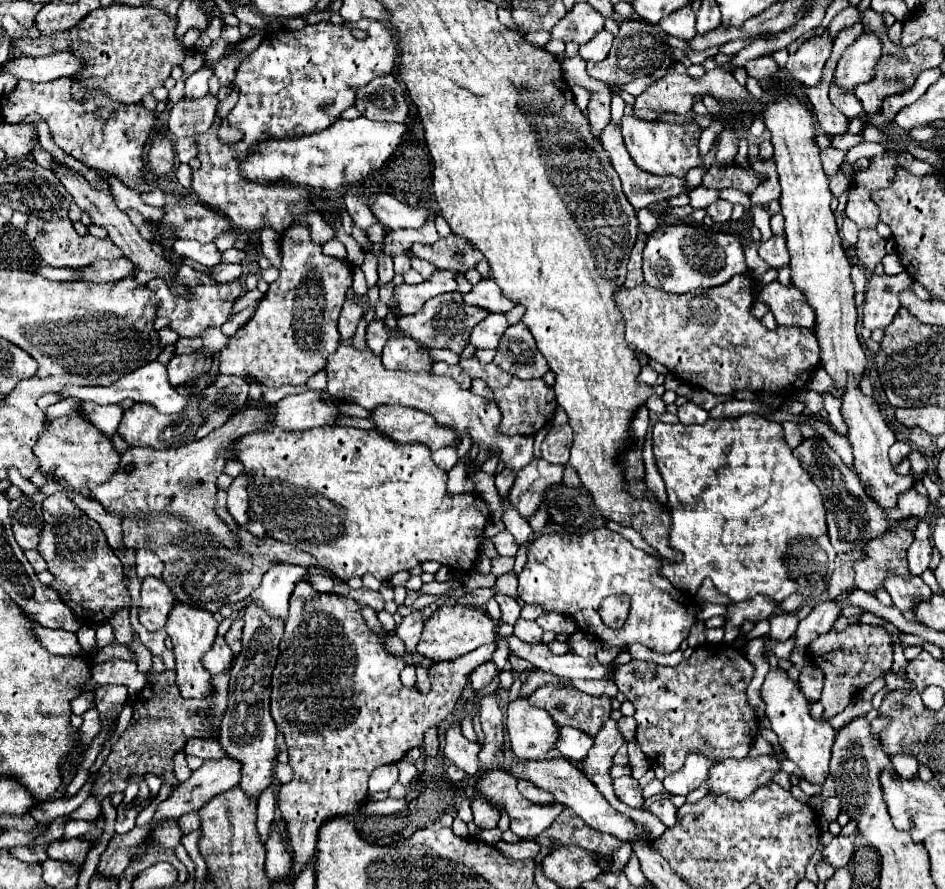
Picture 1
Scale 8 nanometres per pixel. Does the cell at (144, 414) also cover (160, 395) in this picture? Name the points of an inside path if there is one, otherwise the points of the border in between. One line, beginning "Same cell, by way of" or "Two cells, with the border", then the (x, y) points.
Two cells, with the border (135, 404), (139, 402), (149, 403), (150, 405), (153, 405), (160, 413), (179, 413), (180, 411), (186, 410), (186, 405), (189, 403), (189, 396)

